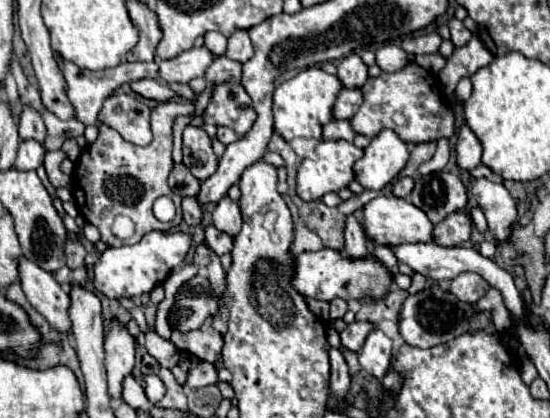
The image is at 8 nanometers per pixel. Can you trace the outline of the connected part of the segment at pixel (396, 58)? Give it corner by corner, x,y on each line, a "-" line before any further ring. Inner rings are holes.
393,44
379,48
375,52
375,56
377,56
377,64
383,72
395,72
409,62
409,56
399,46
393,46

